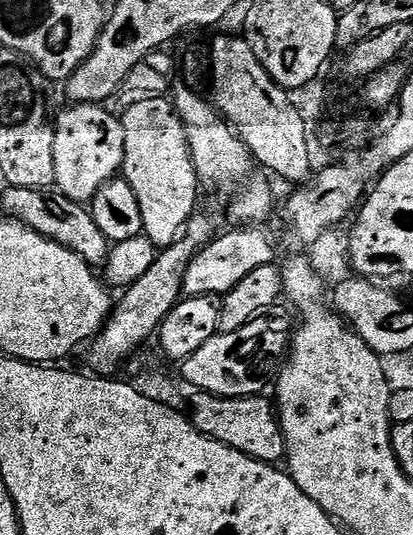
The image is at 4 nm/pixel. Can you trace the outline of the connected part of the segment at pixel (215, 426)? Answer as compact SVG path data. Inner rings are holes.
M195 392L192 397L189 419L201 434L249 458L264 460L269 465L274 465L284 459L283 431L279 425L276 409L266 395L224 398L208 392Z

